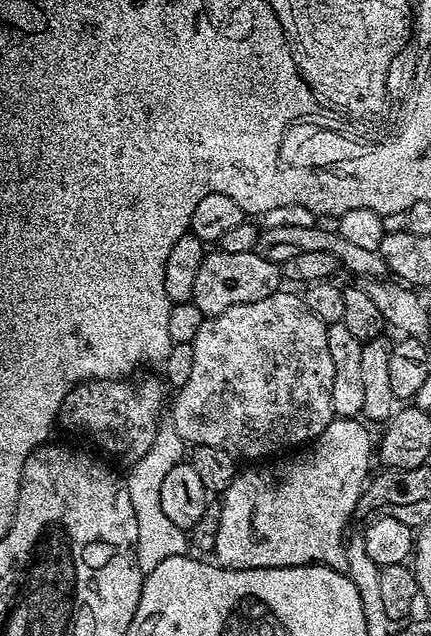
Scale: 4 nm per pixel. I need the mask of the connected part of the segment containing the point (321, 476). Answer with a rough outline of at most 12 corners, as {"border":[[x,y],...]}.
{"border":[[334,417],[237,473],[211,552],[226,570],[345,572],[375,438]]}

